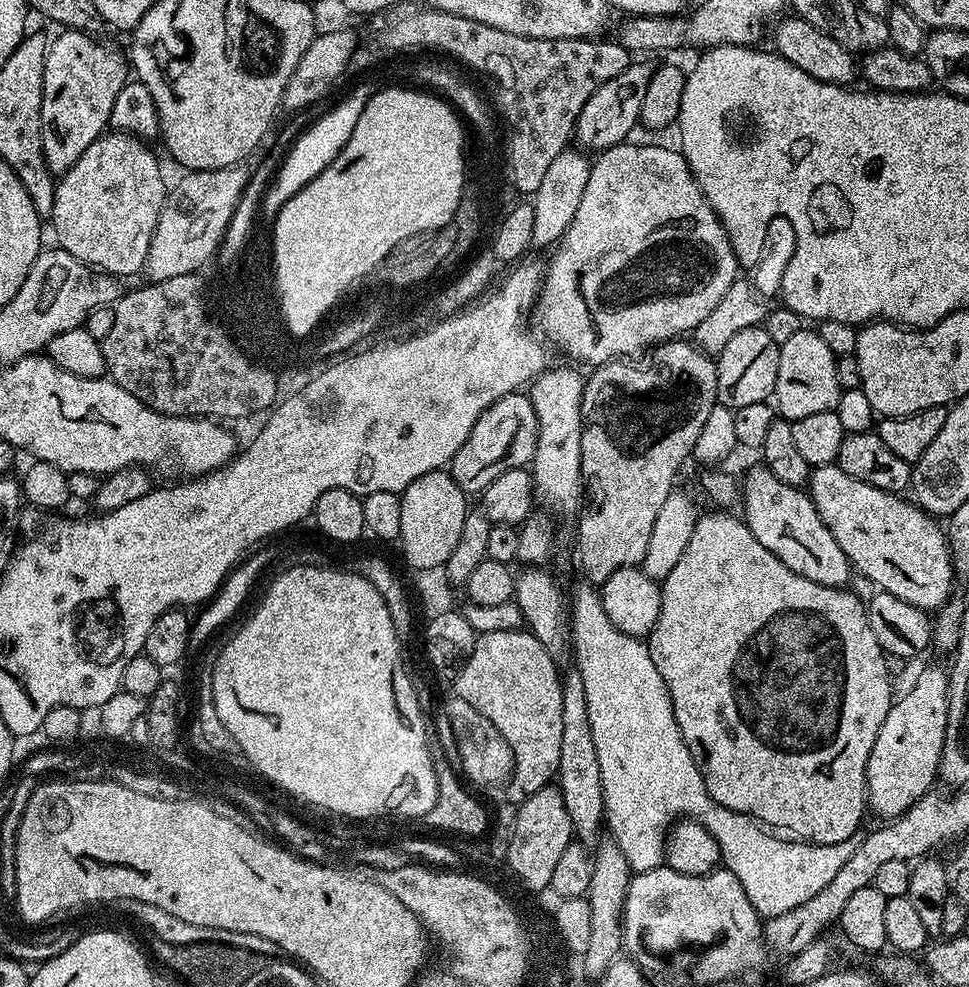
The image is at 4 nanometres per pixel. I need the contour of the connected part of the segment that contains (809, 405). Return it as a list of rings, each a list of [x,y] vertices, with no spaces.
[[[819,331],[792,332],[780,344],[778,354],[778,382],[774,382],[774,408],[783,419],[791,422],[798,418],[807,418],[810,414],[822,414],[839,409],[842,389],[838,382],[838,370],[836,369],[836,355],[822,342]]]

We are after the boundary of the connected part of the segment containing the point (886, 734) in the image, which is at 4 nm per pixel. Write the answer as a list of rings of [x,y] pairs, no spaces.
[[[924,668],[916,676],[916,685],[893,703],[886,714],[886,722],[882,722],[882,730],[878,730],[878,738],[874,738],[874,746],[870,750],[870,758],[866,766],[866,804],[876,816],[891,818],[901,816],[914,802],[921,800],[927,792],[933,791],[940,771],[942,746],[946,742],[946,726],[948,725],[948,680],[949,673],[940,668]]]

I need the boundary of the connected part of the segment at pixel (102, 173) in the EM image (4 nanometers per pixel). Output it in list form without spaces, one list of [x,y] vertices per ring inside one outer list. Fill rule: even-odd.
[[[115,130],[105,131],[103,136],[99,136],[90,146],[86,146],[86,154],[82,154],[82,158],[78,158],[78,162],[74,162],[74,166],[70,166],[70,170],[66,170],[56,181],[54,210],[50,217],[52,228],[56,231],[55,243],[72,254],[74,258],[80,259],[82,263],[89,264],[102,272],[111,273],[117,278],[132,276],[135,272],[137,274],[143,273],[144,263],[147,260],[147,251],[150,250],[151,236],[154,234],[155,224],[159,220],[159,212],[164,209],[164,197],[166,195],[164,172],[160,169],[160,164],[156,161],[155,154],[148,148],[151,147],[145,141],[141,140],[139,136],[134,136],[127,132],[117,132]]]

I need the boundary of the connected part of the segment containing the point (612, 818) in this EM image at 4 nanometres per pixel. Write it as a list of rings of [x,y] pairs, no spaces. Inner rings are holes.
[[[580,582],[573,590],[572,600],[570,596],[570,640],[571,643],[576,643],[574,666],[582,674],[590,730],[594,734],[594,746],[598,750],[598,767],[602,770],[606,828],[607,831],[612,831],[609,832],[611,839],[618,842],[622,854],[626,854],[626,862],[632,867],[633,873],[661,867],[656,856],[662,860],[664,858],[664,837],[673,821],[677,818],[696,820],[711,834],[714,842],[718,842],[723,867],[732,872],[738,882],[742,882],[742,890],[746,892],[746,898],[750,900],[756,913],[762,918],[771,918],[792,910],[794,906],[801,905],[818,894],[842,870],[843,863],[862,846],[867,831],[859,828],[843,842],[809,844],[800,840],[796,842],[795,848],[794,845],[786,844],[766,833],[769,831],[752,816],[734,812],[714,802],[714,798],[708,796],[704,775],[678,730],[674,706],[670,702],[670,690],[666,682],[662,682],[662,674],[658,674],[654,658],[650,658],[647,643],[618,630],[618,626],[614,626],[614,622],[606,618],[599,591],[587,582]]]

